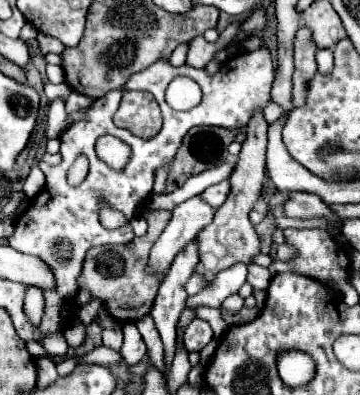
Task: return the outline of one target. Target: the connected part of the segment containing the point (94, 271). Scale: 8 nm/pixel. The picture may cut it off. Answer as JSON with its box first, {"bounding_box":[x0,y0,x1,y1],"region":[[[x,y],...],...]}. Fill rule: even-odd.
{"bounding_box":[83,210,171,322],"region":[[[149,210],[145,214],[149,222],[149,230],[143,238],[133,238],[125,246],[99,246],[91,248],[83,262],[83,290],[89,290],[91,296],[97,296],[103,300],[103,304],[109,308],[109,314],[115,320],[123,322],[137,322],[141,316],[149,314],[157,290],[161,286],[163,276],[161,274],[149,274],[149,252],[153,248],[153,242],[159,238],[159,234],[165,230],[165,226],[171,220],[171,212],[165,210]]]}

